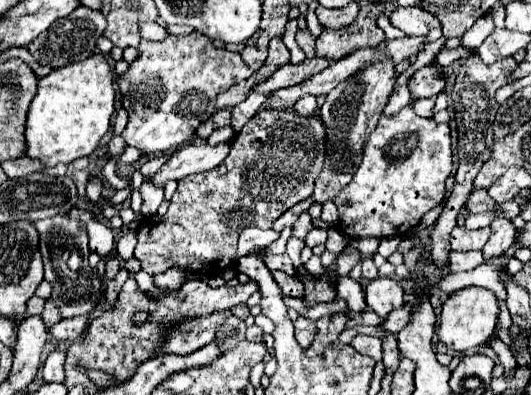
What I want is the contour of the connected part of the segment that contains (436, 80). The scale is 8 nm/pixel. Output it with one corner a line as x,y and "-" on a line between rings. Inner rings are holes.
423,66
415,72
415,76
411,76
409,80
409,90
411,94
419,96
419,98
431,98
437,96
439,92
443,92
447,86
445,82
445,74
433,66

